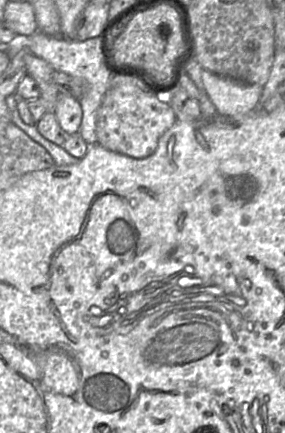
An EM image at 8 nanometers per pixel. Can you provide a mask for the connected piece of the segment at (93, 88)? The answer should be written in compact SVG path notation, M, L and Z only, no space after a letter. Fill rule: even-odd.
M37 31L27 38L20 38L20 45L32 54L48 62L55 71L84 80L85 93L79 99L82 108L82 120L77 134L89 146L97 144L95 133L97 112L104 94L110 88L110 75L101 55L100 36L80 41L65 37L52 37Z

